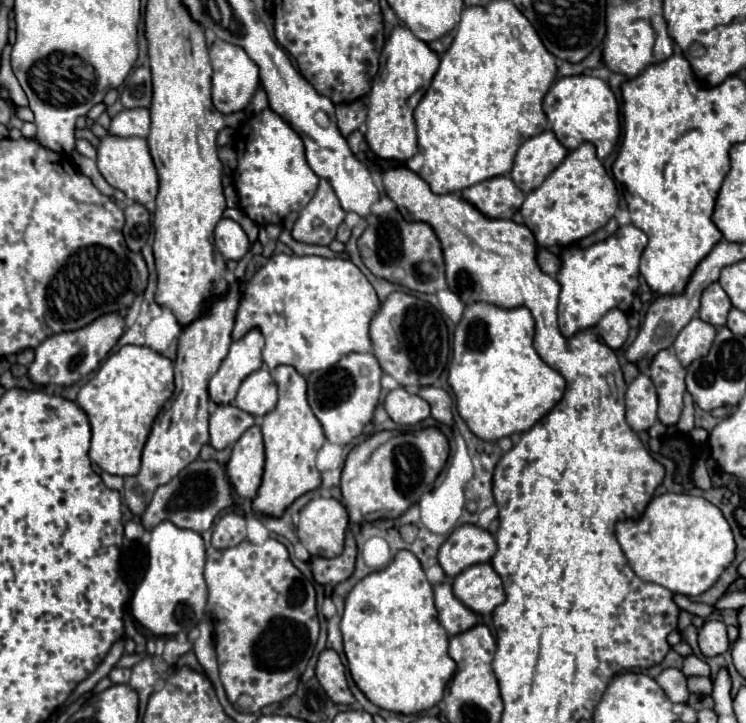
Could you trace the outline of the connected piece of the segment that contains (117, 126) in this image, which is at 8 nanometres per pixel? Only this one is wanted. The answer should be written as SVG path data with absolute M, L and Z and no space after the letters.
M124 109L120 111L108 129L114 137L148 137L150 111L148 109Z

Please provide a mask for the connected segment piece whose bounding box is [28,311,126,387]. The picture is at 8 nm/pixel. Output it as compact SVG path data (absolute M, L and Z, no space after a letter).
M114 311L114 313L100 315L96 321L92 321L90 325L86 325L82 329L56 333L56 335L44 339L36 347L36 359L28 367L28 375L38 385L52 385L52 383L64 385L64 387L72 385L98 369L98 365L106 359L106 355L116 347L118 339L124 335L124 329L126 329L124 315Z

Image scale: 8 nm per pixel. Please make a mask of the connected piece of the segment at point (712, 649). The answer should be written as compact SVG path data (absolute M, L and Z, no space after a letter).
M706 621L698 633L698 645L704 657L716 657L728 651L730 643L726 637L726 625L722 621Z

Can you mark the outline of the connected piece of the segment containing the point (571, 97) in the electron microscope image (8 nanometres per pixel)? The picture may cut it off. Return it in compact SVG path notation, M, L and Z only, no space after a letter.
M585 74L562 77L548 89L542 109L556 139L570 151L576 149L580 143L590 141L596 147L598 159L604 159L620 140L622 130L618 101L604 79Z

